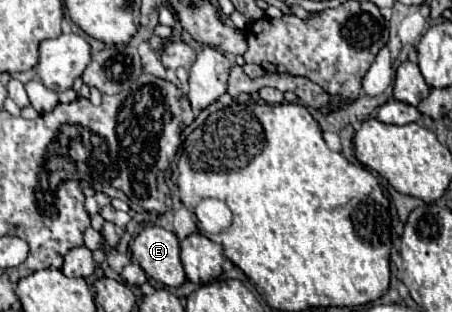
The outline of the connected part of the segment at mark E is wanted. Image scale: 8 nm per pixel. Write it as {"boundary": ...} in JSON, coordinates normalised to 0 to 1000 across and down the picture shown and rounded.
{"boundary":[[[330,724],[308,744],[290,782],[290,814],[325,885],[383,923],[409,904],[409,865],[396,833],[396,769],[356,724]]]}

